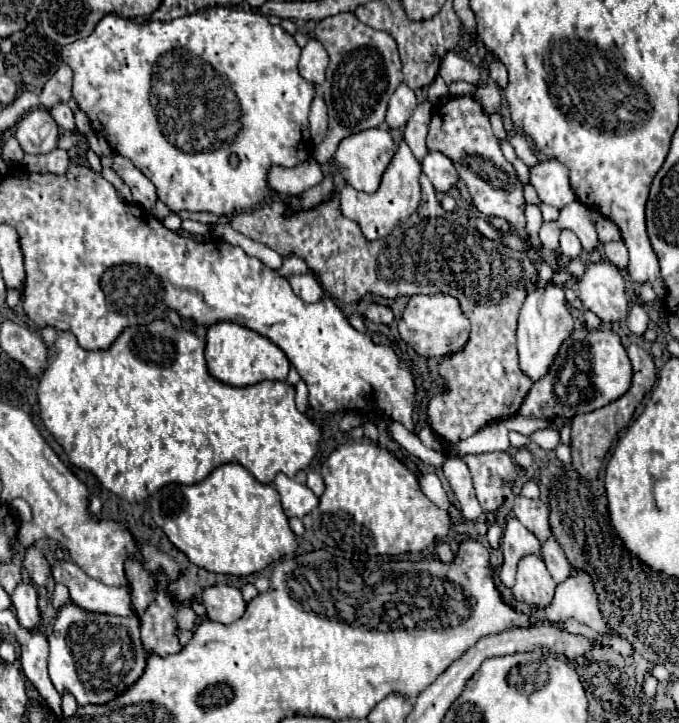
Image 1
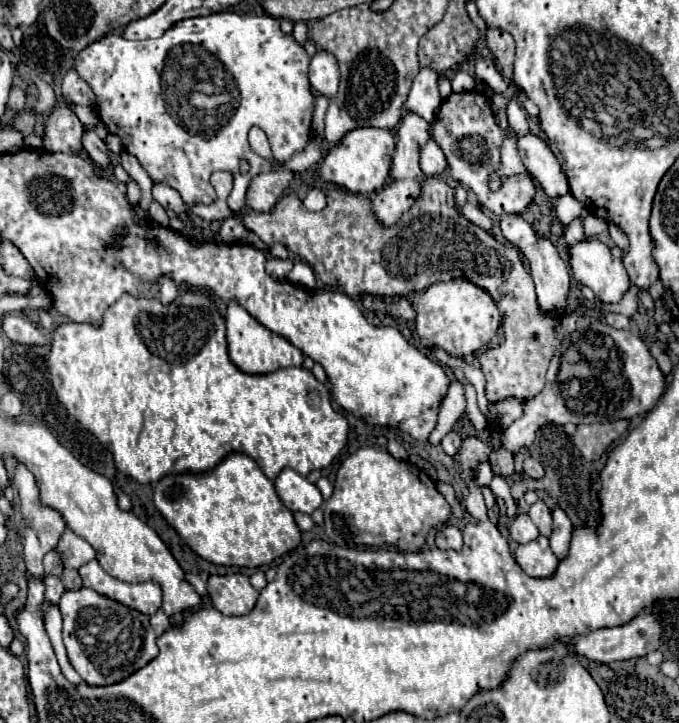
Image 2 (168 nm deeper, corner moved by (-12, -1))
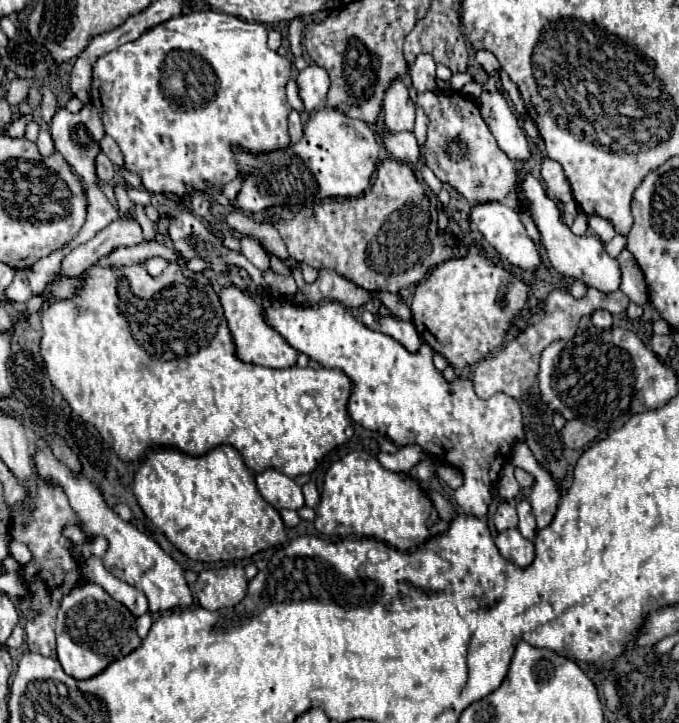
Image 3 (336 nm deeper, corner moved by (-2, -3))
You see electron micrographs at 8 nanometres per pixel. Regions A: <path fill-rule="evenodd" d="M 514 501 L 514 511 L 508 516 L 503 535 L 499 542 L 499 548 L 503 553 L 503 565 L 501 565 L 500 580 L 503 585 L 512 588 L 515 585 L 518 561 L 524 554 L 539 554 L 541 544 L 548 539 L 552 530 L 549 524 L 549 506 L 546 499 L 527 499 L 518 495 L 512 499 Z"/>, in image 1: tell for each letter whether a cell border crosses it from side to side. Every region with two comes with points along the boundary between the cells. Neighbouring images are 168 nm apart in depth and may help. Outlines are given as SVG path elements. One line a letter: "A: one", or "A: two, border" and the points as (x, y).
A: two, border (511, 515), (514, 515), (534, 535), (540, 544)

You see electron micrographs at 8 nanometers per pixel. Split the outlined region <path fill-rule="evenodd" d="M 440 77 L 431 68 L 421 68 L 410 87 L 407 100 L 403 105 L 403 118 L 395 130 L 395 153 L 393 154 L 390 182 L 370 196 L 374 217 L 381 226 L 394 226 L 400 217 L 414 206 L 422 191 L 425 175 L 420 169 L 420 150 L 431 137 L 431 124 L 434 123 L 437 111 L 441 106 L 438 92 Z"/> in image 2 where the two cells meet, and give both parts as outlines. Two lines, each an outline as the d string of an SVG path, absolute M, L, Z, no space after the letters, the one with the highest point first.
M421 68L414 77L407 100L403 105L404 113L414 113L432 124L441 106L439 95L439 75L431 68Z
M404 113L401 118L401 122L395 130L395 153L393 154L390 182L370 196L374 217L381 226L394 226L400 217L414 206L416 199L420 196L425 180L424 172L420 169L420 150L431 137L430 129L431 124L418 114Z

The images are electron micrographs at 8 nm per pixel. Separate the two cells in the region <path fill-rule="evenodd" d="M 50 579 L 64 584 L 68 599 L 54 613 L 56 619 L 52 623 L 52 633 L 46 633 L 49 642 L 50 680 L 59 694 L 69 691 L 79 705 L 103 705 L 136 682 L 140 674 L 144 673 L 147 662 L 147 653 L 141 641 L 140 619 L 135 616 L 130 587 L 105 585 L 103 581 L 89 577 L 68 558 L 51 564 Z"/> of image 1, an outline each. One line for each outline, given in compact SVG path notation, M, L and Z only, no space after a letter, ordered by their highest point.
M71 559L57 560L51 564L51 578L63 583L68 601L93 613L106 613L123 617L135 616L131 590L127 586L105 585L89 577Z
M64 601L54 615L49 642L48 671L59 694L69 691L79 705L103 705L136 682L144 673L147 653L142 645L138 616L93 613Z

